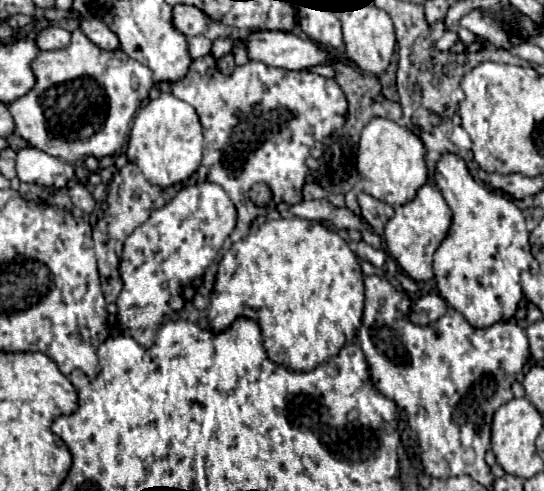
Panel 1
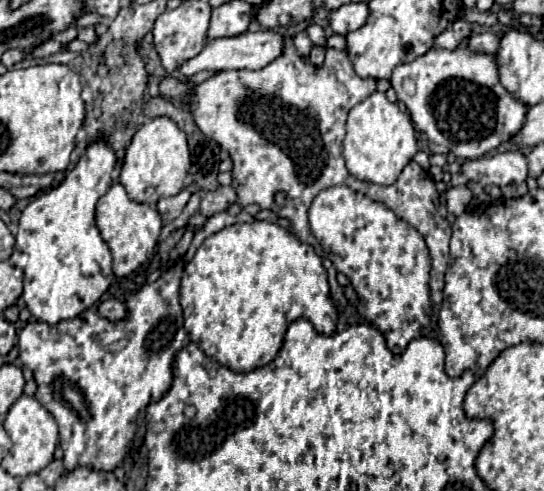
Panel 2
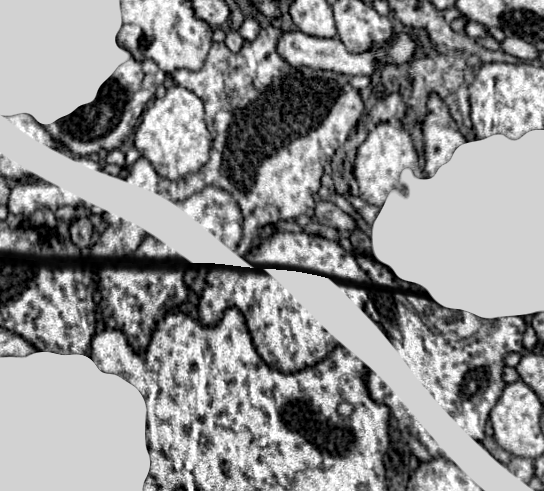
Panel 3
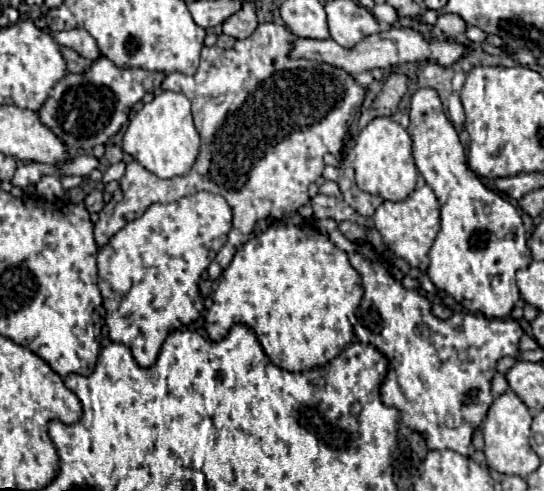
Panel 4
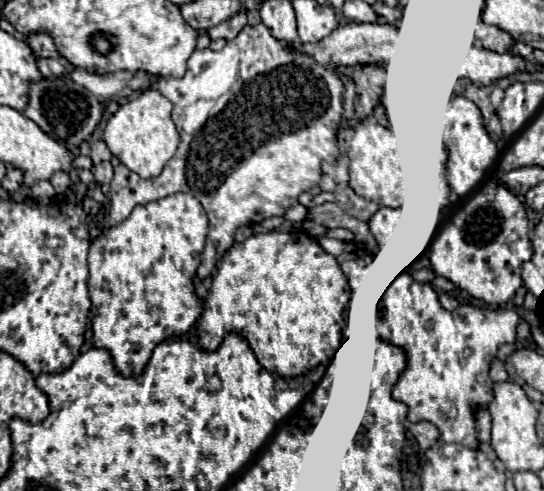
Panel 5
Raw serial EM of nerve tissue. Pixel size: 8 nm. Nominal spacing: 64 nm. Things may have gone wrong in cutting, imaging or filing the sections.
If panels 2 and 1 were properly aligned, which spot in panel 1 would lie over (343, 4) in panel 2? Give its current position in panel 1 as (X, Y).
(200, 4)

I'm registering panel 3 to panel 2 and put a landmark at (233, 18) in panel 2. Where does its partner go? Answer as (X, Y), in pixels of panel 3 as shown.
(314, 17)

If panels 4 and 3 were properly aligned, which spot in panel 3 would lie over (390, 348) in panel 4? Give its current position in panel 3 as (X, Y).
(398, 327)

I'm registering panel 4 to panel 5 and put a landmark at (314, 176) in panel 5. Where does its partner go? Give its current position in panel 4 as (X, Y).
(319, 169)

